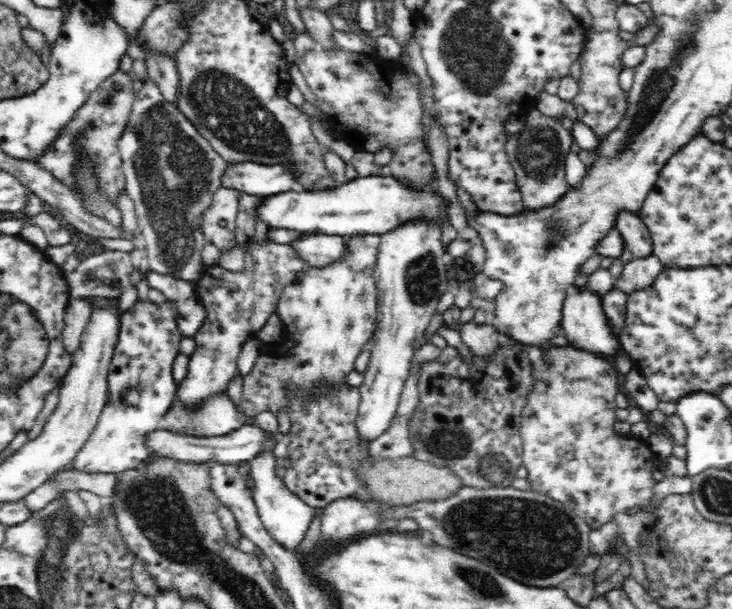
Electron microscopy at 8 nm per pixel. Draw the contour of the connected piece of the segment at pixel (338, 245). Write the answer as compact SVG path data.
M317 234L310 235L291 244L296 249L302 260L309 262L312 267L325 267L330 262L342 261L349 254L349 249L346 249L346 238L340 235Z

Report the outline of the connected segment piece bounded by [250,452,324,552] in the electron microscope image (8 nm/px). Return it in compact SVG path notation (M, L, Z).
M272 452L253 458L250 463L250 473L255 480L252 495L255 506L260 512L262 525L277 544L280 544L290 552L294 552L305 539L305 534L308 532L315 517L320 517L322 520L324 510L308 507L306 503L298 498L298 495L295 495L286 487L282 479L278 477L276 460L274 460Z

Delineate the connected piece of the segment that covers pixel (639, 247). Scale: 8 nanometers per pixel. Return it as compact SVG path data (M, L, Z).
M622 211L618 214L615 228L620 231L626 248L630 250L634 258L646 258L653 254L653 242L639 215Z

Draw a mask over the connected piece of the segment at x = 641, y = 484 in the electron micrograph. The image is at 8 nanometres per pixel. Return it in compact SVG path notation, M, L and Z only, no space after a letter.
M552 347L547 350L544 359L544 366L546 366L544 372L540 372L533 368L533 391L529 394L527 405L521 414L520 436L523 440L523 465L528 470L528 480L533 486L533 490L537 493L548 495L553 500L566 504L586 525L590 524L592 528L598 528L602 526L604 522L610 522L614 520L614 514L618 512L624 512L628 508L634 508L634 506L640 506L644 512L650 510L650 508L644 508L644 504L650 502L652 494L654 494L654 478L652 478L652 472L658 470L660 462L658 462L658 456L656 453L652 454L650 448L648 448L648 440L628 440L628 438L622 438L618 436L618 433L614 429L616 409L619 408L616 402L616 395L618 391L618 371L615 365L609 361L603 359L602 356L594 355L587 352L587 350L579 350L578 348L567 347Z

